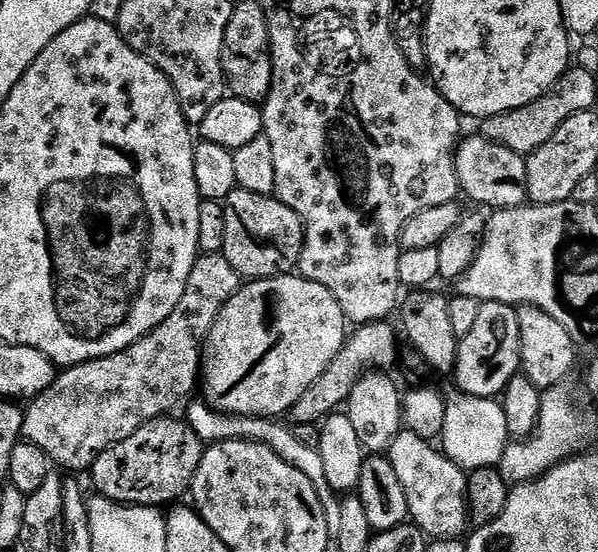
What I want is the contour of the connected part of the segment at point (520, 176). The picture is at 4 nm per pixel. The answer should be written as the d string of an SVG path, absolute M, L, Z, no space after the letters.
M476 132L473 138L467 138L459 143L456 150L456 175L461 191L484 206L492 206L493 211L525 205L529 201L528 163L525 155L484 137L480 132Z

